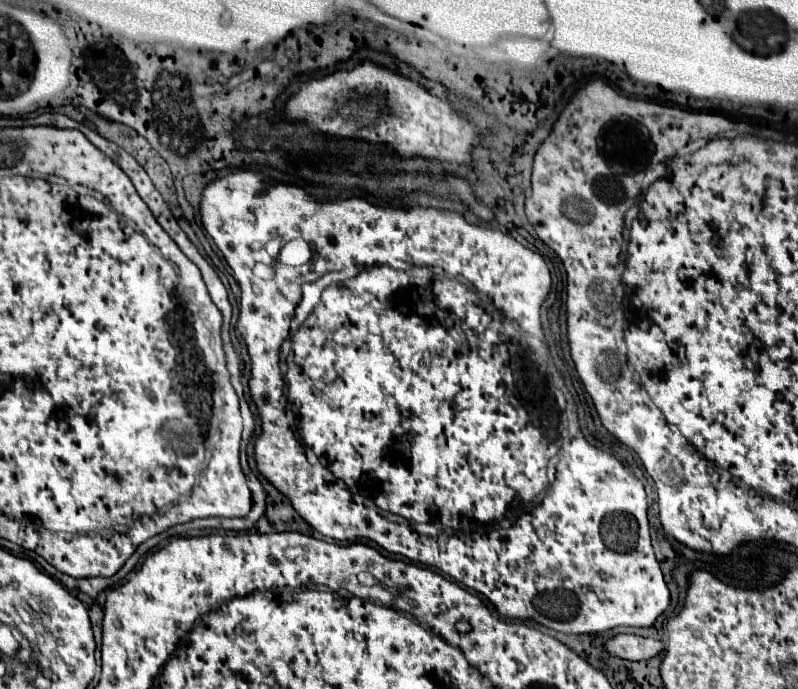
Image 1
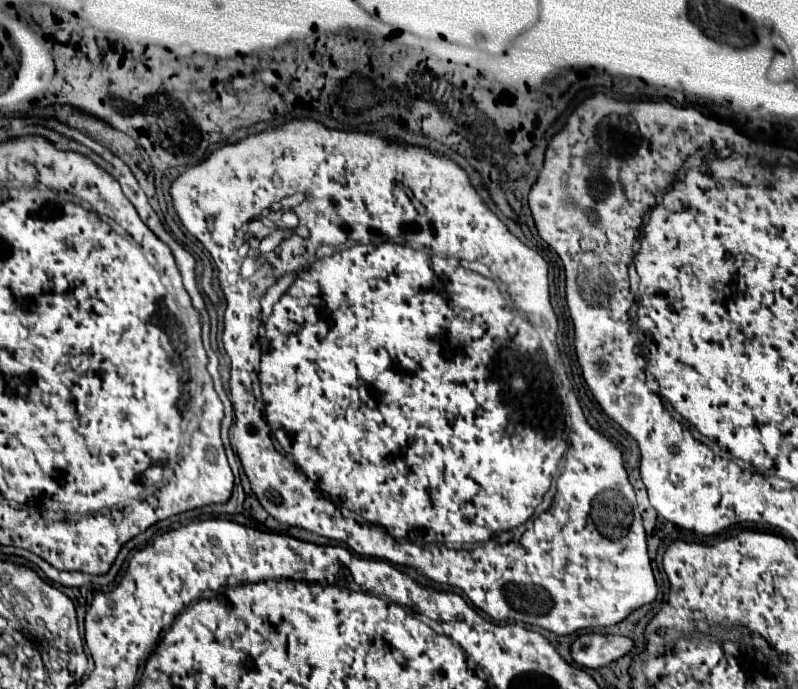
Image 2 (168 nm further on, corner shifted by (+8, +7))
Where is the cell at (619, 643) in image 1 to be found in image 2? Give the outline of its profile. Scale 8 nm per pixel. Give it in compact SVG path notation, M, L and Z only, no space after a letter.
M587 632L577 636L577 640L573 642L571 656L579 666L601 668L613 660L619 660L627 652L631 652L633 646L635 642L627 636Z

